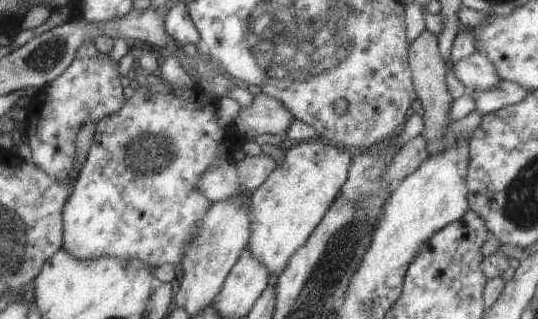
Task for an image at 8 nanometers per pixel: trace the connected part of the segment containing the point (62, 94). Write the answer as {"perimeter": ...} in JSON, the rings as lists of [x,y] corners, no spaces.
{"perimeter":[[[84,40],[76,48],[72,62],[52,82],[36,89],[24,108],[21,133],[30,148],[32,164],[48,178],[70,182],[72,189],[77,179],[70,178],[75,170],[76,134],[82,125],[94,123],[96,126],[97,120],[120,110],[124,104],[124,83],[113,52],[109,56],[100,54],[92,40]]]}

